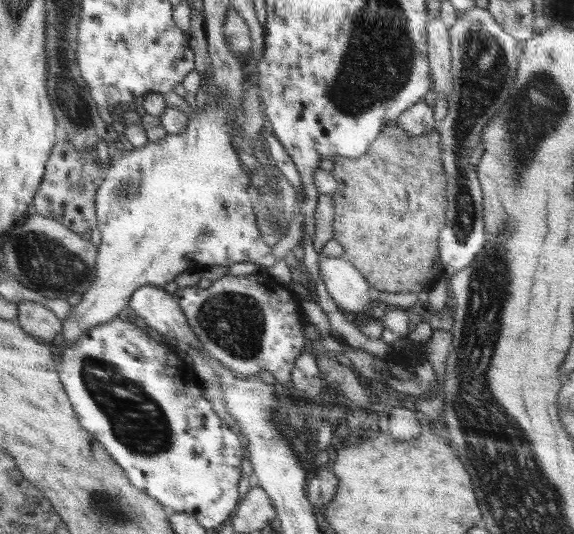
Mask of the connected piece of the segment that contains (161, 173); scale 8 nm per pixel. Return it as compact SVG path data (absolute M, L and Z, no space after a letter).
M219 86L217 98L212 103L207 100L202 114L197 113L197 107L192 108L194 113L187 115L187 126L181 134L167 134L159 141L148 141L143 147L122 150L107 166L95 196L97 228L102 237L96 255L95 281L73 307L71 315L62 320L63 344L59 348L52 347L56 369L61 368L61 350L69 349L89 328L117 318L119 311L128 307L133 292L143 285L163 287L184 271L197 273L215 265L229 268L234 263L251 261L265 269L275 264L272 247L259 235L253 205L247 194L253 175L245 171L243 161L233 147L233 137L237 133L231 122L235 119L240 122L236 112Z

